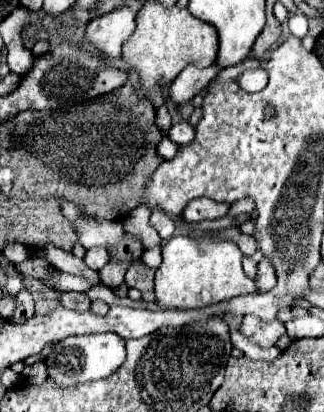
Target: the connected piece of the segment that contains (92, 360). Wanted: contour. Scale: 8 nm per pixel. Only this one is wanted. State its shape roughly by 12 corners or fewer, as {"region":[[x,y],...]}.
{"region":[[115,333],[51,345],[47,377],[57,385],[105,379],[125,361]]}

